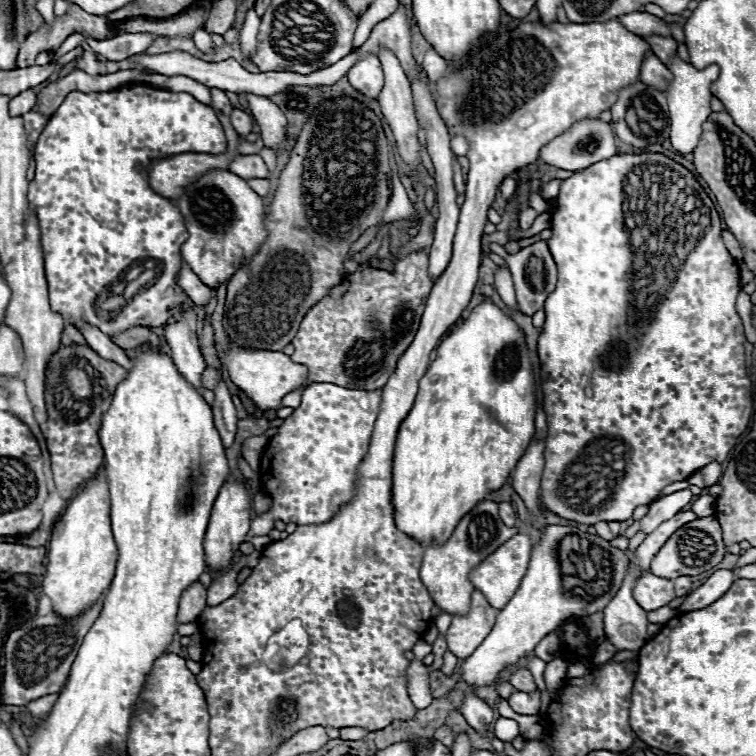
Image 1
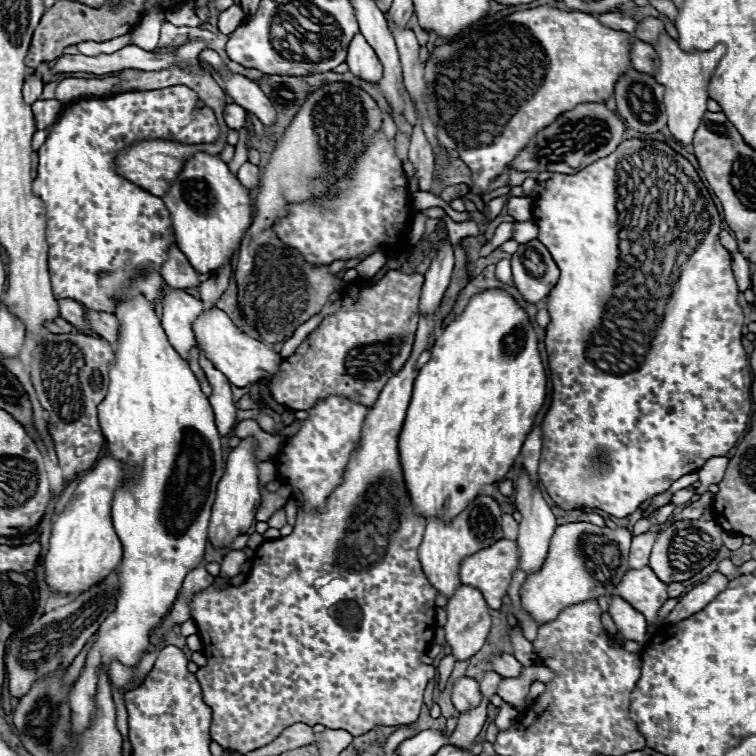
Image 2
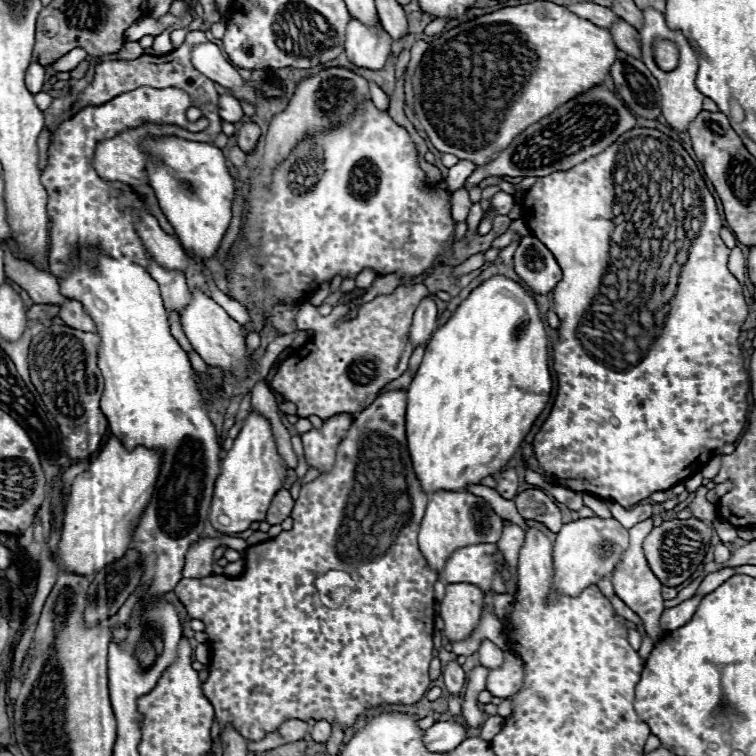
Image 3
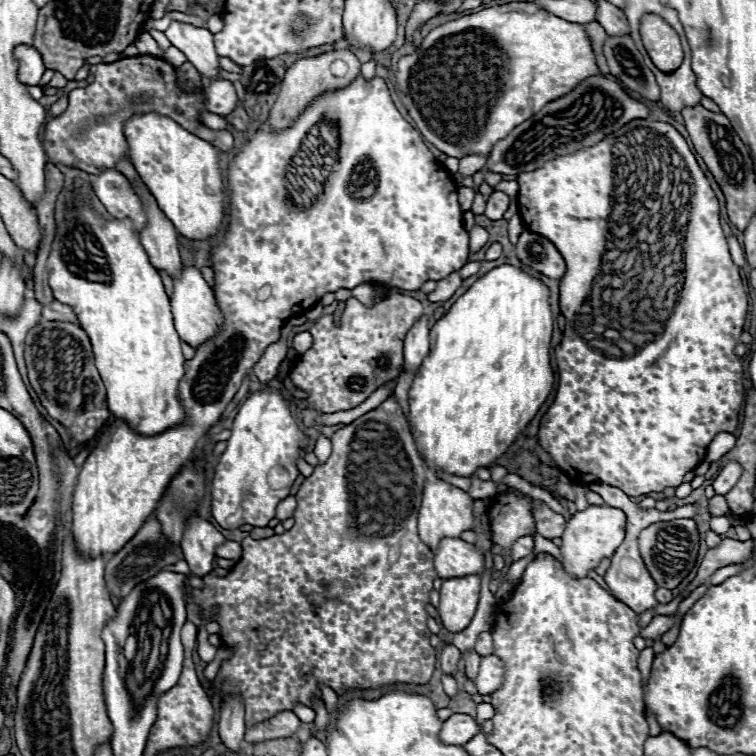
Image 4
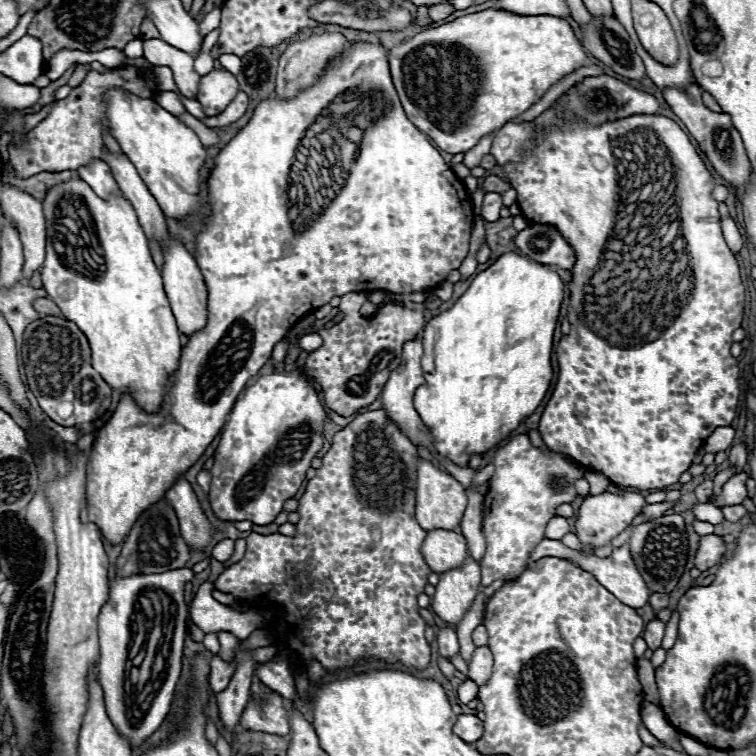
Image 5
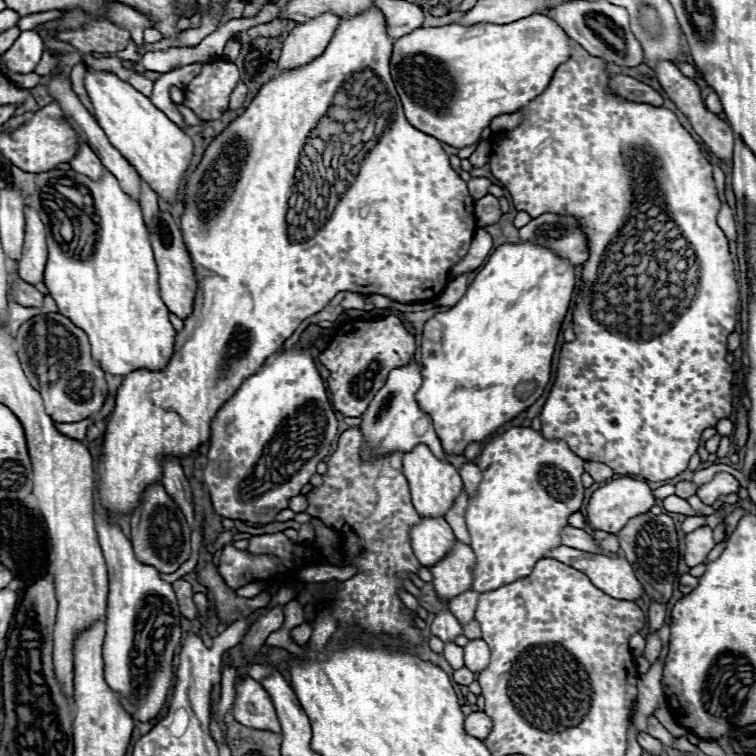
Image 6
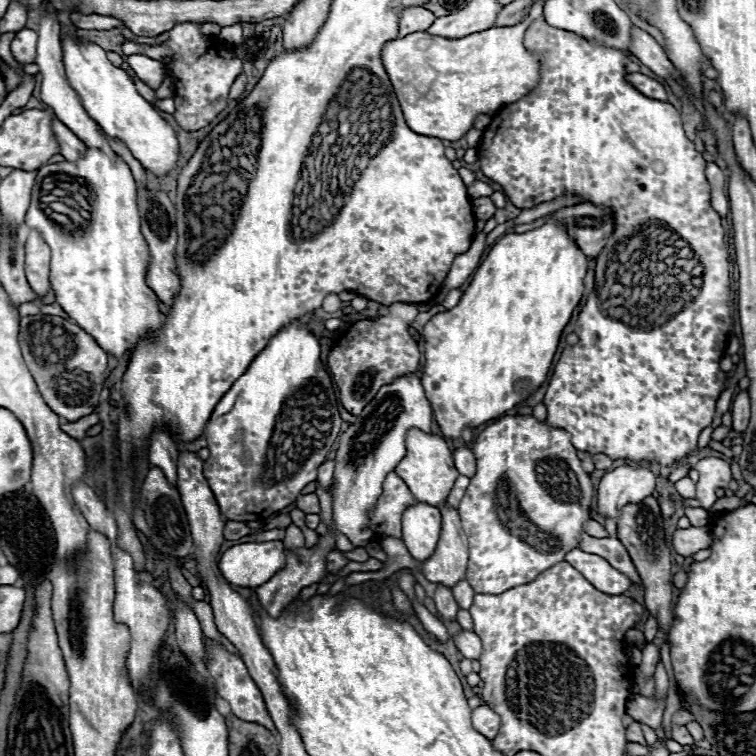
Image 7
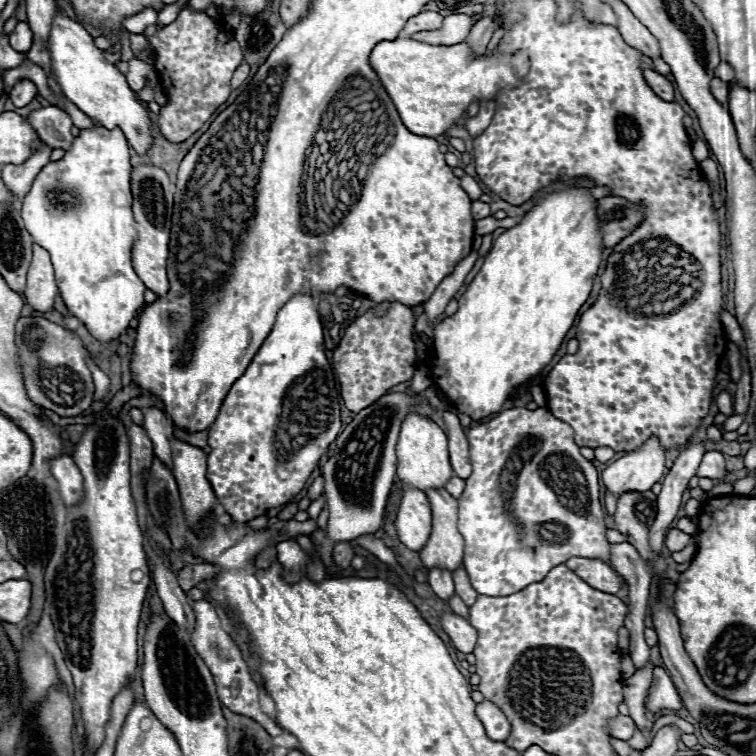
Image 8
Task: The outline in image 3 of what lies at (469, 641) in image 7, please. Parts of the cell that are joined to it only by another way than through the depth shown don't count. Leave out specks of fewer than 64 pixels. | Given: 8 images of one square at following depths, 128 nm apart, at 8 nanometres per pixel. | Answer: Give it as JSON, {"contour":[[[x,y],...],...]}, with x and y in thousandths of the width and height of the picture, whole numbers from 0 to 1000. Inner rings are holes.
{"contour":[[[669,862],[667,878],[661,884],[648,884],[643,913],[656,923],[672,923],[688,913],[690,897],[693,897],[690,876],[677,862]]]}

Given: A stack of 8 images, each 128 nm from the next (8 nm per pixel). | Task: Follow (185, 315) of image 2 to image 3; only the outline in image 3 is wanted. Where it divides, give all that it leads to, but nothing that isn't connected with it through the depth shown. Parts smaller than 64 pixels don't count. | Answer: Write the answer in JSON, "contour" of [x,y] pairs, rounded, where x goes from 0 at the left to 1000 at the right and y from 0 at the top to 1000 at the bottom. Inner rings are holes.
{"contour":[[[198,341],[198,347],[196,347],[196,360],[212,376],[212,386],[214,386],[220,410],[230,407],[233,413],[238,413],[251,399],[251,384],[246,378],[246,368],[241,360],[228,360],[228,357],[206,349],[204,341]]]}

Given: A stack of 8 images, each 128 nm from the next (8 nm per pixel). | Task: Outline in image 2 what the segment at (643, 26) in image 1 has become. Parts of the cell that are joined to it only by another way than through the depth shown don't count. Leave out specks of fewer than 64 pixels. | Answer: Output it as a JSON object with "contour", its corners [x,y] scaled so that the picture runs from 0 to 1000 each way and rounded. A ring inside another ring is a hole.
{"contour":[[[799,16],[799,19],[786,19],[799,34],[810,37],[810,40],[823,40],[831,45],[839,45],[841,37],[841,26],[833,19],[820,19],[820,16]]]}

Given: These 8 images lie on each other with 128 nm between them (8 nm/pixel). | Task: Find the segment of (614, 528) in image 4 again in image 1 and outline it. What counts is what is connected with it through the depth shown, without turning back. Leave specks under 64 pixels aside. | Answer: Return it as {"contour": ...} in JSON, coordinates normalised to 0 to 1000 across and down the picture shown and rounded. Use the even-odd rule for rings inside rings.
{"contour":[[[725,696],[714,712],[714,717],[706,722],[704,728],[704,738],[701,738],[701,749],[688,770],[688,778],[683,780],[683,786],[675,791],[675,796],[661,807],[661,812],[656,815],[656,825],[651,831],[651,836],[643,841],[643,847],[630,857],[630,862],[624,868],[619,868],[611,878],[611,899],[627,907],[643,907],[643,905],[656,905],[659,892],[675,881],[683,878],[688,870],[696,870],[706,854],[728,836],[733,836],[743,823],[754,820],[754,817],[765,817],[765,815],[778,815],[788,807],[796,807],[804,794],[810,794],[810,788],[815,788],[815,783],[820,780],[820,772],[828,762],[828,751],[831,751],[831,733],[807,722],[804,714],[778,706],[778,704],[767,704],[759,696]]]}

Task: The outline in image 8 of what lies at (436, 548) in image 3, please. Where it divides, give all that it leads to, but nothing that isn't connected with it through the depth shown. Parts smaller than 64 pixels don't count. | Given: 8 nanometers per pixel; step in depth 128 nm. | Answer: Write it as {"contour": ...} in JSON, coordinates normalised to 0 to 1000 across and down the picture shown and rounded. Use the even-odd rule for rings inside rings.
{"contour":[[[540,545],[540,550],[534,553],[524,587],[524,603],[526,603],[526,632],[534,640],[542,640],[553,648],[585,646],[593,638],[593,632],[598,632],[598,616],[593,608],[593,582],[587,569],[577,558],[553,545]]]}

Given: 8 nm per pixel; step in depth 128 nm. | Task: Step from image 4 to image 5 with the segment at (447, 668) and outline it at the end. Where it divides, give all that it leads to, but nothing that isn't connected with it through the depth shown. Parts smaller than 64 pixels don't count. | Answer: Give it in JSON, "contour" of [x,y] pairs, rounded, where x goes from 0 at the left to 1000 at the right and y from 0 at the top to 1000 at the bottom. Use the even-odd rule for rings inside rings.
{"contour":[[[587,828],[579,833],[579,854],[582,854],[582,865],[587,870],[595,870],[606,862],[606,844],[603,844],[603,833],[598,828]]]}

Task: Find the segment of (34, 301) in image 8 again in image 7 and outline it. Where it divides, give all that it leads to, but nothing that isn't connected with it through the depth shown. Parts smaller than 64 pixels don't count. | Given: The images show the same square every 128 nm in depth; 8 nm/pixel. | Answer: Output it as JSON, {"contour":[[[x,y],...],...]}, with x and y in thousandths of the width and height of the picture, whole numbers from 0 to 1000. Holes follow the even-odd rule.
{"contour":[[[40,307],[34,317],[34,368],[48,392],[66,384],[66,328],[50,307]]]}

